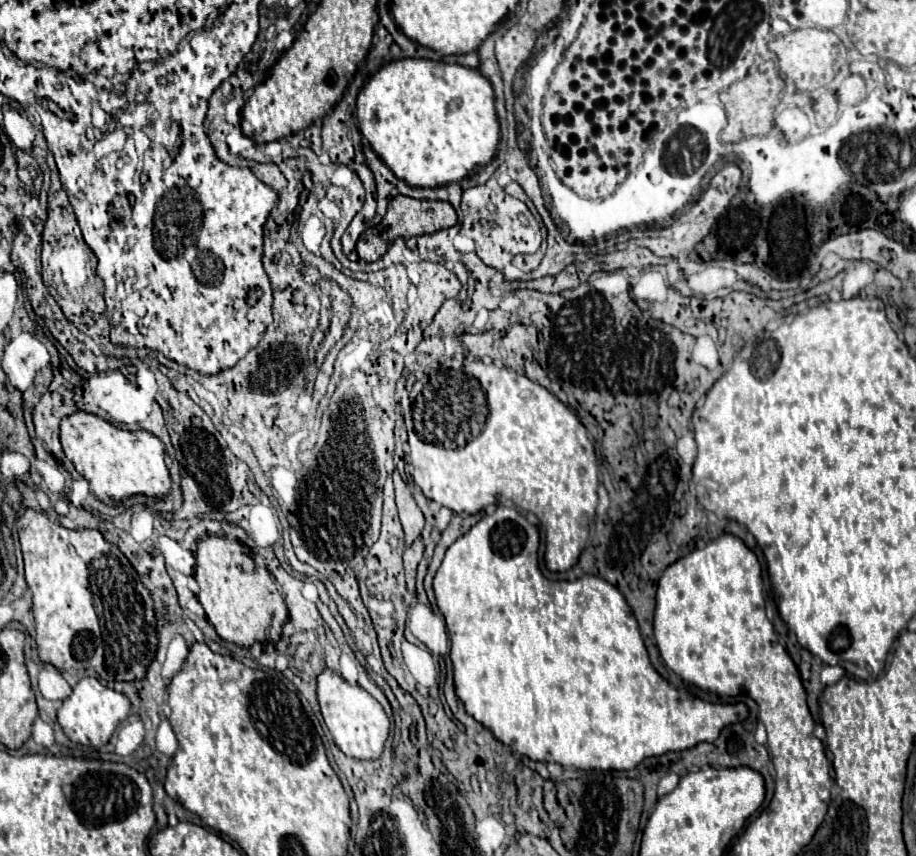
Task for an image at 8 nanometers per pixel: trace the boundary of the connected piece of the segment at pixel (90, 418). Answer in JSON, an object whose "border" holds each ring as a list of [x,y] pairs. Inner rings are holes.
{"border":[[[79,411],[61,421],[61,445],[67,459],[73,461],[75,469],[89,481],[89,487],[95,493],[95,497],[105,505],[121,503],[133,495],[163,499],[165,495],[171,493],[171,477],[165,465],[165,445],[147,431],[123,431],[97,415]]]}

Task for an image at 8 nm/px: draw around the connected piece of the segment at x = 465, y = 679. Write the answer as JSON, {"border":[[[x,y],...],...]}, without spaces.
{"border":[[[497,507],[493,515],[485,515],[477,525],[473,525],[463,537],[459,537],[445,553],[445,559],[433,579],[433,589],[437,597],[437,607],[445,617],[447,623],[447,635],[451,639],[451,661],[455,667],[455,691],[459,699],[463,701],[467,713],[475,717],[479,723],[483,723],[491,733],[517,751],[519,755],[527,755],[533,761],[553,761],[563,767],[575,767],[575,769],[601,769],[601,771],[629,771],[637,767],[647,757],[657,757],[667,751],[683,751],[691,749],[701,741],[715,741],[721,733],[721,729],[729,723],[735,723],[739,719],[739,713],[743,711],[743,703],[709,703],[695,695],[691,695],[685,689],[675,689],[669,685],[651,665],[647,647],[641,639],[637,619],[633,617],[631,607],[627,605],[625,597],[615,589],[611,583],[603,581],[595,575],[583,575],[575,581],[563,581],[563,587],[557,591],[555,583],[547,581],[543,573],[539,571],[539,529],[531,525],[517,509],[511,507]]]}

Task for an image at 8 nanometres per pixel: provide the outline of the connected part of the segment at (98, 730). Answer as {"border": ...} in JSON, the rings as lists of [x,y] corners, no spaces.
{"border":[[[85,677],[77,683],[73,693],[63,701],[61,709],[57,711],[57,717],[59,717],[59,725],[63,727],[65,735],[71,741],[99,747],[111,739],[115,727],[129,717],[129,711],[131,711],[131,703],[127,695],[105,687],[97,677]]]}

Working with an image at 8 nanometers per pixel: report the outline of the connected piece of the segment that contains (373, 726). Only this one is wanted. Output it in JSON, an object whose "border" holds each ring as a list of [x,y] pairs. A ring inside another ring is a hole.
{"border":[[[325,669],[317,679],[317,699],[321,705],[321,715],[325,719],[327,729],[333,735],[335,745],[347,757],[377,759],[383,753],[391,721],[375,697],[371,697],[359,685],[349,685],[341,675],[333,673],[331,669]]]}

